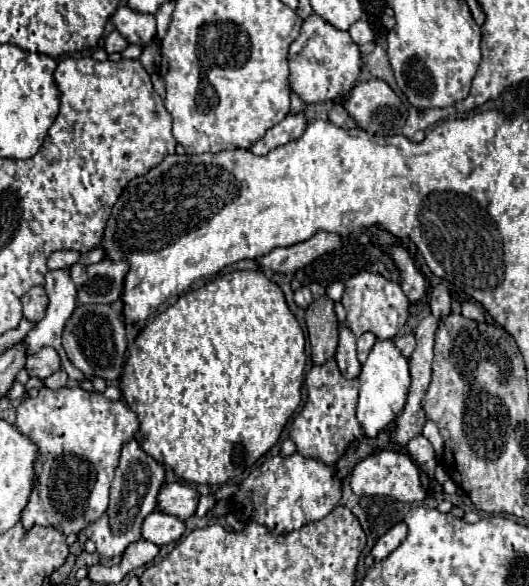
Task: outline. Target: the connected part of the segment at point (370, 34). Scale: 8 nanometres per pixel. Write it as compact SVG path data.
M358 20L354 26L350 26L350 36L352 36L352 40L358 44L358 46L362 46L362 44L366 44L366 42L374 42L376 40L376 34L374 34L374 30L372 30L372 26L366 22L366 20Z

